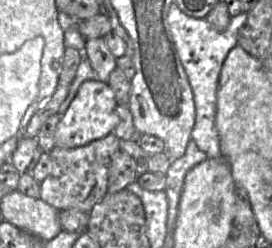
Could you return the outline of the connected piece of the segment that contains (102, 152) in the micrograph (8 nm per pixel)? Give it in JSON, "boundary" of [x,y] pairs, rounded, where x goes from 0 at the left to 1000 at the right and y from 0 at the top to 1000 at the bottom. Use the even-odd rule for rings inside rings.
{"boundary":[[[419,532],[335,577],[232,597],[202,589],[184,613],[188,685],[147,734],[147,802],[206,843],[287,843],[327,859],[397,778],[397,722],[419,621],[441,601]]]}

